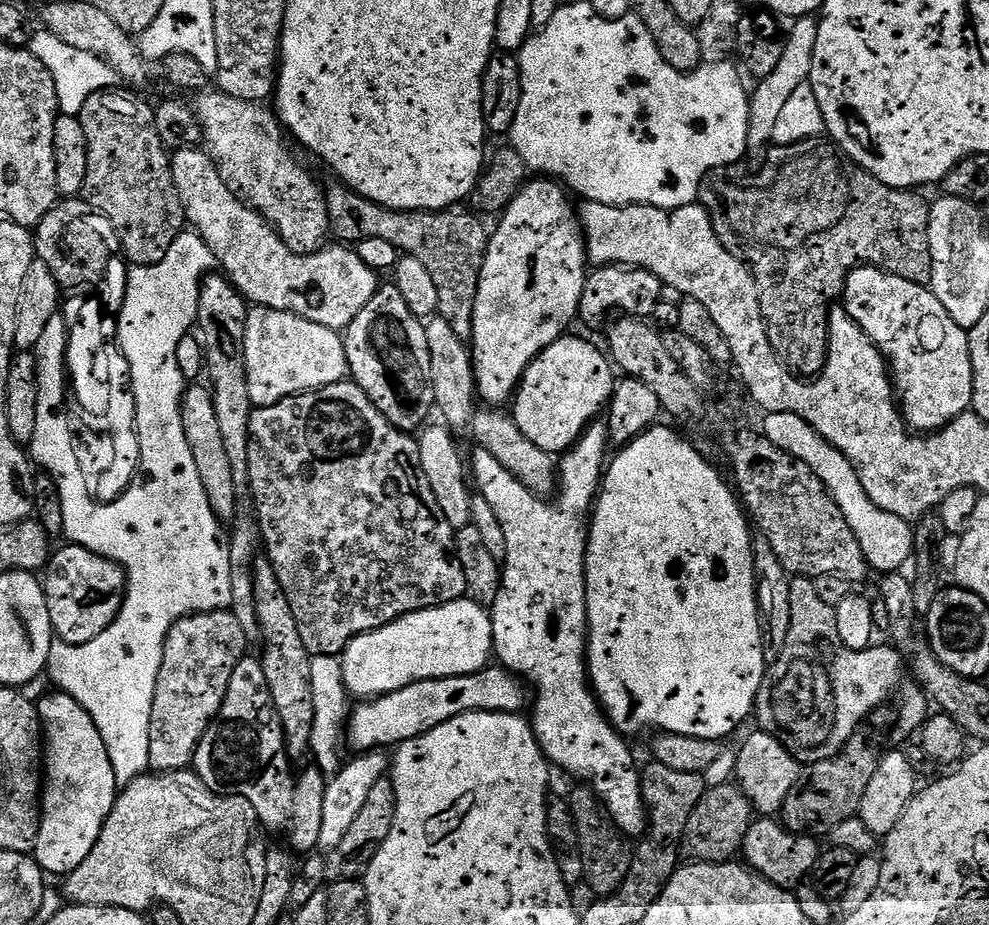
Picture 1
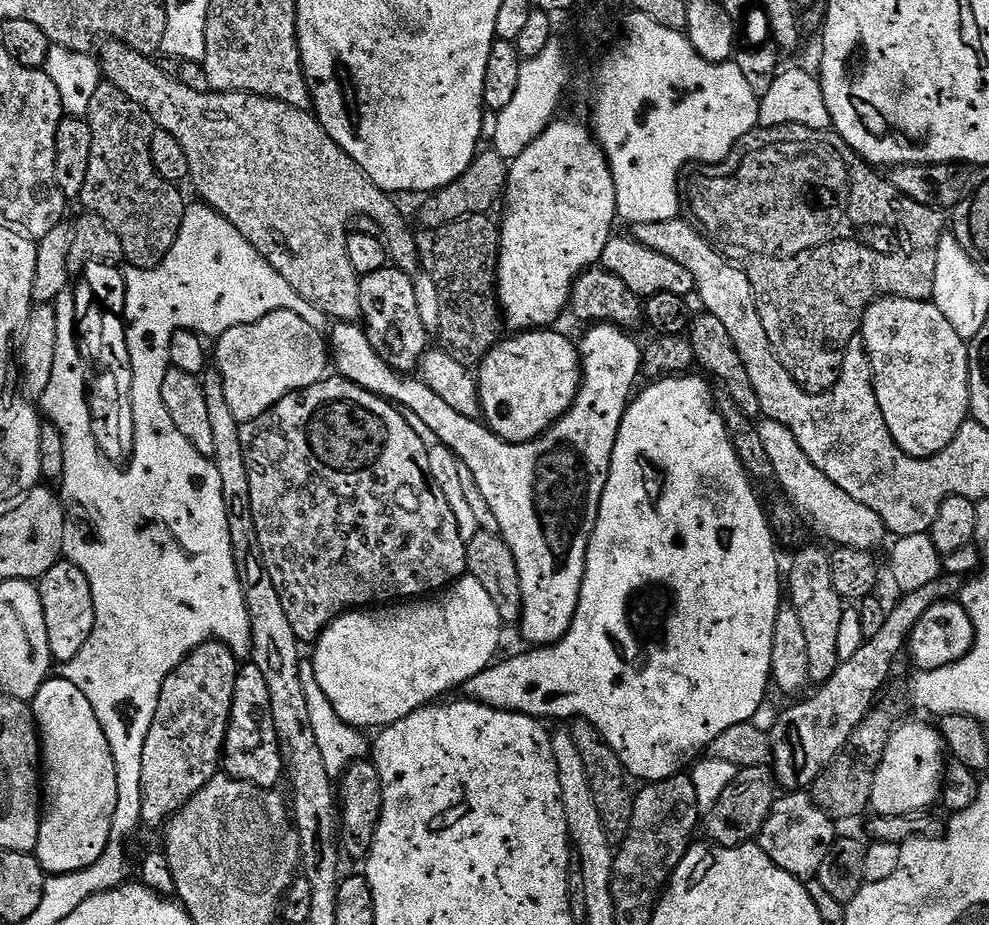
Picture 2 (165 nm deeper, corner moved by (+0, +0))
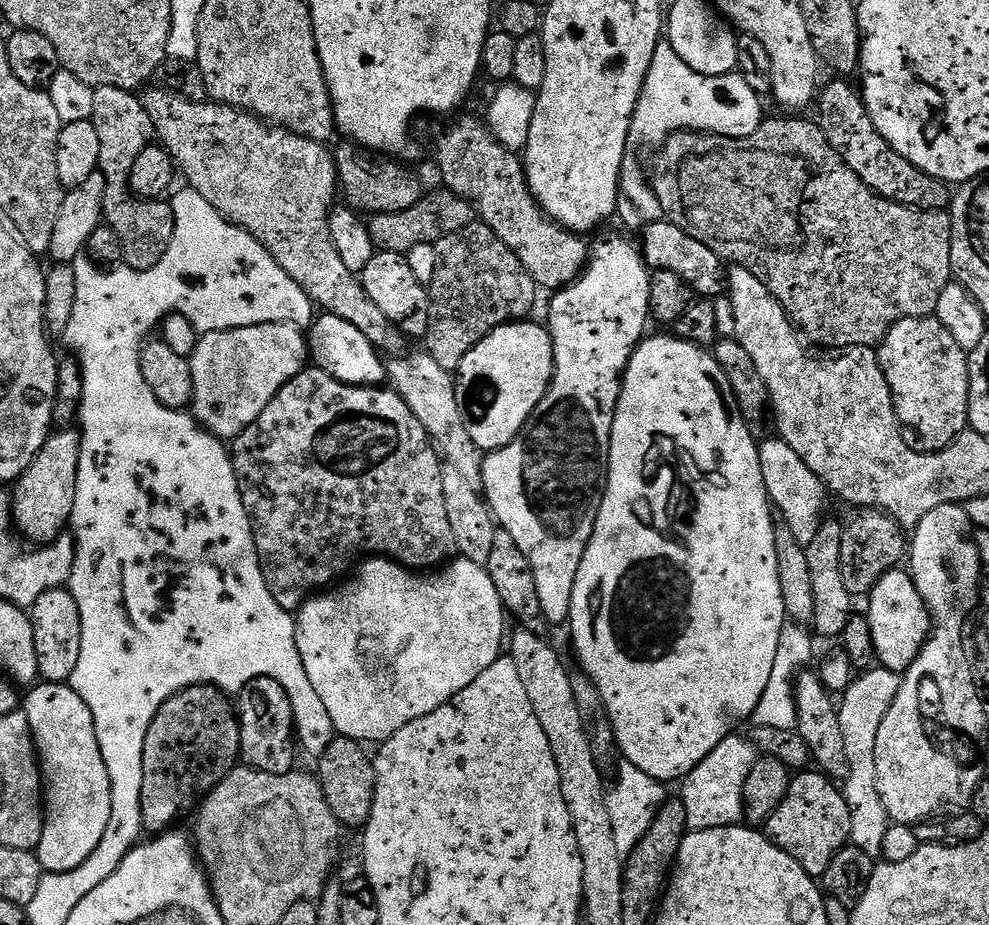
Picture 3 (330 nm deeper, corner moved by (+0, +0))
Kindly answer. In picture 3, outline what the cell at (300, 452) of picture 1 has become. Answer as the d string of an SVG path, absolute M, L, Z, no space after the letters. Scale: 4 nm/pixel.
M305 367L303 372L286 382L286 386L278 390L278 394L274 394L270 406L266 406L266 410L258 414L256 421L246 426L246 430L242 430L242 434L231 441L230 455L234 474L238 478L242 502L252 523L252 537L258 550L260 569L266 578L266 586L270 586L270 594L274 594L274 602L278 602L282 610L293 614L299 612L307 600L312 599L321 590L335 585L345 575L343 572L348 567L351 569L357 562L373 554L395 560L397 564L413 570L439 569L457 555L454 530L450 530L450 518L446 518L446 494L442 494L444 468L441 453L399 393L395 390L387 392L386 389L388 388L384 386L343 384L320 368Z

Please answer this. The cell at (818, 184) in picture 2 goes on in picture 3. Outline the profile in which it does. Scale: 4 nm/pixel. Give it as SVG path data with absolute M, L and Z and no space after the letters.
M765 119L758 126L758 130L754 130L754 134L750 134L750 138L730 138L729 136L714 136L702 132L674 132L663 144L655 149L656 157L652 160L652 172L650 168L650 183L652 192L658 198L658 202L664 211L663 219L669 220L674 226L678 226L678 230L686 230L686 234L690 234L690 238L698 238L698 242L710 246L710 250L714 250L714 254L718 254L720 259L729 265L737 268L745 268L750 270L750 274L754 274L754 278L758 278L758 282L762 282L762 286L766 286L766 290L770 290L770 294L776 301L784 307L784 313L793 325L798 329L799 335L805 341L813 340L816 344L821 344L824 348L836 348L832 350L847 350L850 348L876 348L880 341L884 339L884 335L897 324L899 320L906 318L922 318L923 316L931 316L935 313L938 306L938 298L942 298L942 290L946 290L946 286L953 283L952 263L950 262L950 242L952 241L952 218L947 211L939 212L923 212L921 208L907 208L898 202L890 202L886 198L879 196L874 190L870 190L870 186L866 186L866 182L862 182L862 178L858 178L858 174L854 174L854 170L850 170L850 166L846 166L846 162L842 162L842 158L830 146L830 142L826 138L826 134L822 134L819 123L808 120L771 120Z

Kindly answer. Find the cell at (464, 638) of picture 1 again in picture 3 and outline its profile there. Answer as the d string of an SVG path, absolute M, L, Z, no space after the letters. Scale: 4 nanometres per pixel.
M368 558L355 569L355 572L356 577L353 580L345 579L343 583L331 590L321 591L307 600L300 611L295 613L298 654L302 658L302 666L306 666L306 675L310 677L314 691L318 693L318 698L322 698L322 706L326 706L326 714L330 714L330 722L334 722L337 733L361 742L369 742L368 740L383 742L390 739L398 730L402 730L402 726L410 726L410 722L426 714L434 714L438 706L450 702L454 694L466 690L466 686L470 686L470 682L474 682L474 678L478 678L478 674L482 674L486 666L500 659L502 655L500 647L503 644L505 647L506 644L506 632L504 636L506 613L502 598L498 598L498 590L494 590L494 582L490 578L487 567L478 562L456 558L431 574L421 574L419 571L397 564L395 560Z

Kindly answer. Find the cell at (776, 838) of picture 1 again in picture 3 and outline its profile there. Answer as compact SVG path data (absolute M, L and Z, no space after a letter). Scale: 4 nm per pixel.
M800 770L793 775L786 798L782 798L778 810L770 814L766 825L768 839L790 854L790 858L813 878L822 878L826 874L826 866L834 862L834 854L849 843L849 834L850 810L846 810L844 793L819 770Z

